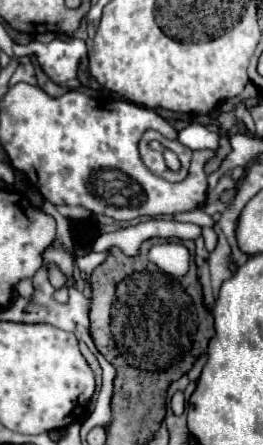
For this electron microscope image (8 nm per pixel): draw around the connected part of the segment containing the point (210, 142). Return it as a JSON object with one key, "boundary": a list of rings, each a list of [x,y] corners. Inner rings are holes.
{"boundary":[[[190,124],[178,132],[178,142],[188,146],[190,150],[216,150],[218,148],[218,134],[210,132],[202,124]]]}

